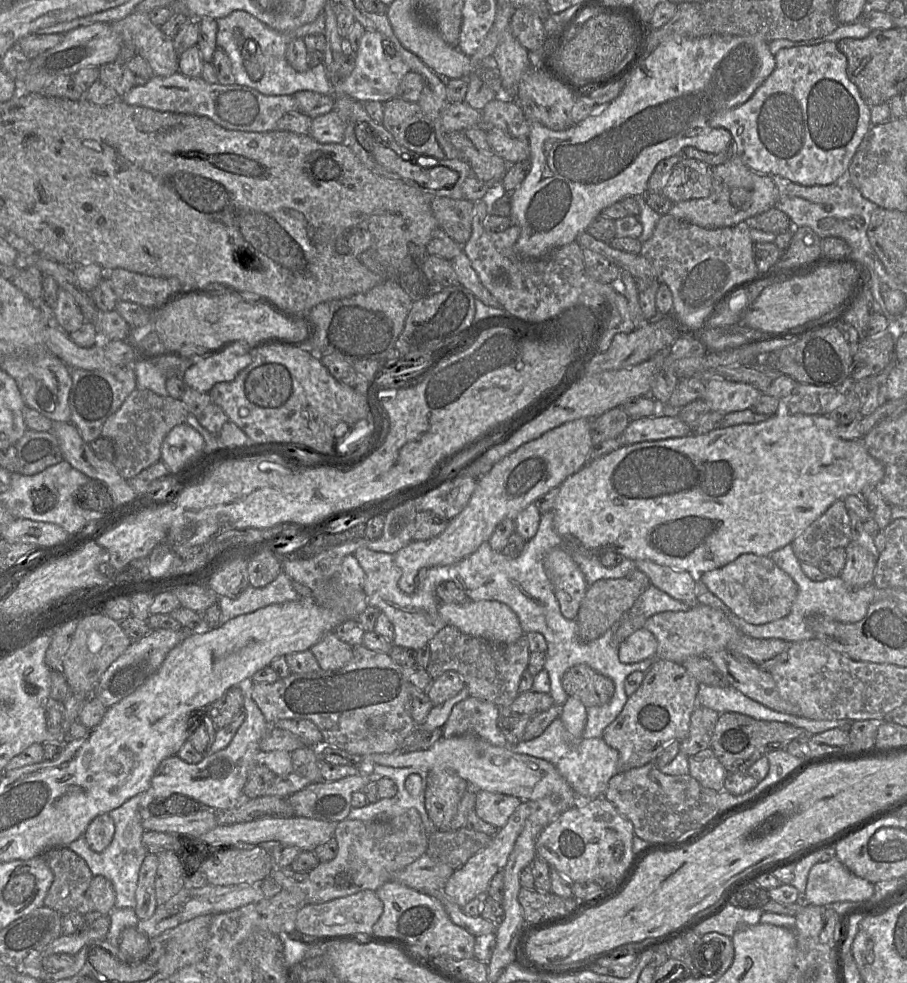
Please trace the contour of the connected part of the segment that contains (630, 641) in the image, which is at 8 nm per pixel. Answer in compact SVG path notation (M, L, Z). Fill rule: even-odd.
M645 628L628 636L618 647L618 657L622 663L631 664L656 657L657 640Z

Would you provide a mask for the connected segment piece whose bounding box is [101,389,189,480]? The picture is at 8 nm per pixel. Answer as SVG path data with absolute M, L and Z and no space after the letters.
M135 389L122 406L110 416L103 425L101 436L109 439L114 445L114 464L120 475L130 480L140 472L161 461L161 446L166 435L177 425L186 422L189 411L185 404L170 396L160 396L148 389Z

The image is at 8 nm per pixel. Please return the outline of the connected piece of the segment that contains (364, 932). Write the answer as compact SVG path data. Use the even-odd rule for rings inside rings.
M369 889L362 890L355 894L341 898L336 898L325 903L307 904L303 908L301 908L297 913L295 922L296 930L300 931L303 934L313 936L312 939L317 941L350 937L370 938L377 935L373 933L373 926L381 917L383 910L383 902L378 897L375 891Z

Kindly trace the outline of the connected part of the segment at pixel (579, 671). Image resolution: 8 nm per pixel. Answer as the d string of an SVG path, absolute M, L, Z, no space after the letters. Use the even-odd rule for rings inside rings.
M586 664L569 668L562 676L561 683L566 693L578 698L586 708L606 704L615 691L610 678Z

